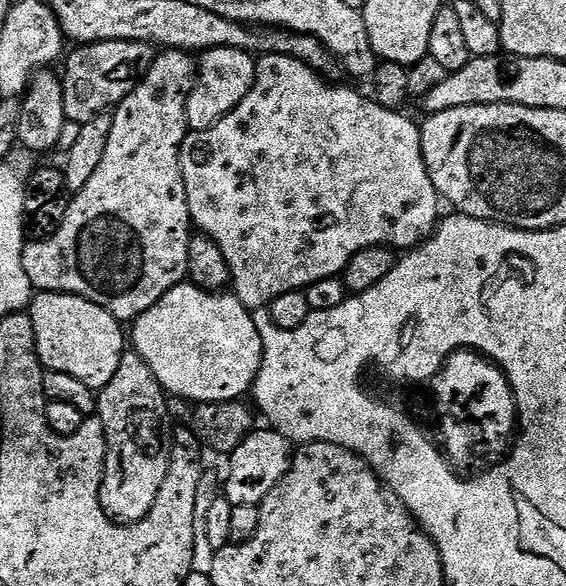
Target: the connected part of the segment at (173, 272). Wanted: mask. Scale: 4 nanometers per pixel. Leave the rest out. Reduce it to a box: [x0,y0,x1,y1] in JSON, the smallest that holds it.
[22,49,197,324]

